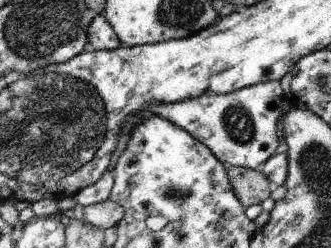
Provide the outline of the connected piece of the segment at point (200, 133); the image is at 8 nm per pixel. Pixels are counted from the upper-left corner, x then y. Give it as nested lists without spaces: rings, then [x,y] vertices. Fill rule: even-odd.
[[[263,81],[232,93],[203,93],[200,97],[153,105],[154,115],[175,123],[204,143],[228,167],[260,169],[279,146],[277,122],[283,116],[283,91],[279,81]]]

